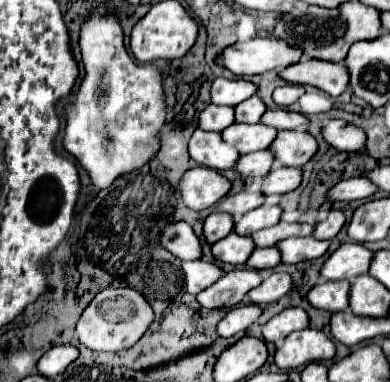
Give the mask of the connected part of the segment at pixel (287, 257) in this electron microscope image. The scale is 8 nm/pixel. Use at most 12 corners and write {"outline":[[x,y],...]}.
{"outline":[[289,237],[275,247],[281,263],[291,265],[321,257],[331,241]]}

